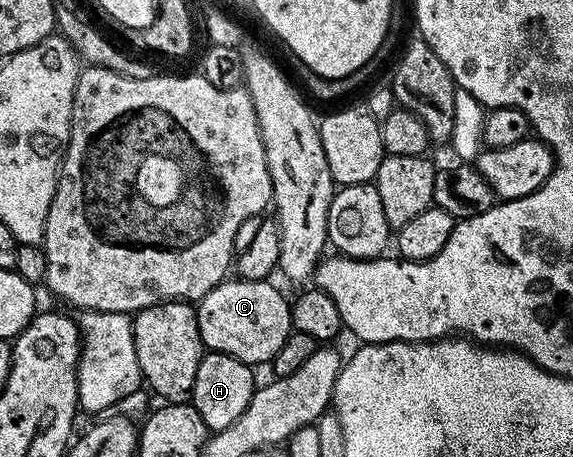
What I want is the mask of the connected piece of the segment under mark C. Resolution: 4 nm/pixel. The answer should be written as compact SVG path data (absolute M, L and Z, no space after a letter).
M226 280L211 288L211 292L207 292L207 296L203 296L195 306L202 347L209 352L230 354L232 358L238 358L240 362L246 362L254 368L260 367L260 362L272 363L275 352L283 348L283 340L287 340L287 336L293 330L293 321L289 311L290 299L288 297L285 299L271 283L269 280L263 282Z

